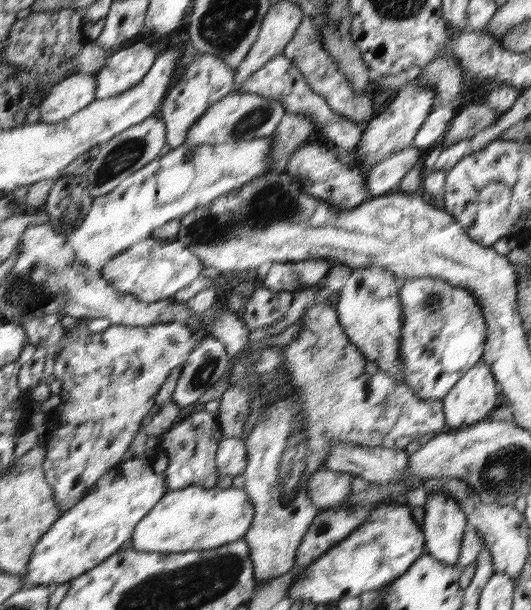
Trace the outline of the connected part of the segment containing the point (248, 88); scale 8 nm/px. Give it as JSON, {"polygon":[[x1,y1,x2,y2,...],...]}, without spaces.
{"polygon":[[279,54,256,69,237,90,238,93,251,92,259,94,264,98,273,98,278,102,283,102,286,112,305,114,316,122,316,130,320,130,328,140,332,140,340,148,358,148,364,129,371,120,354,122,346,117,334,112,326,102,326,99,317,92,314,92,306,82,303,74,294,66,294,63,283,54]]}

